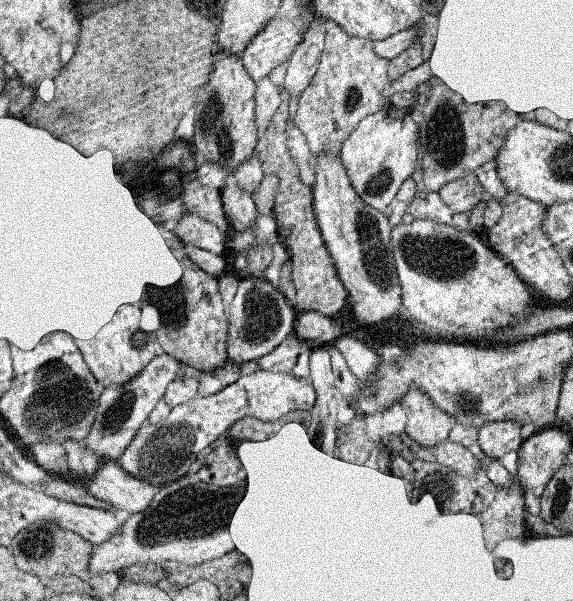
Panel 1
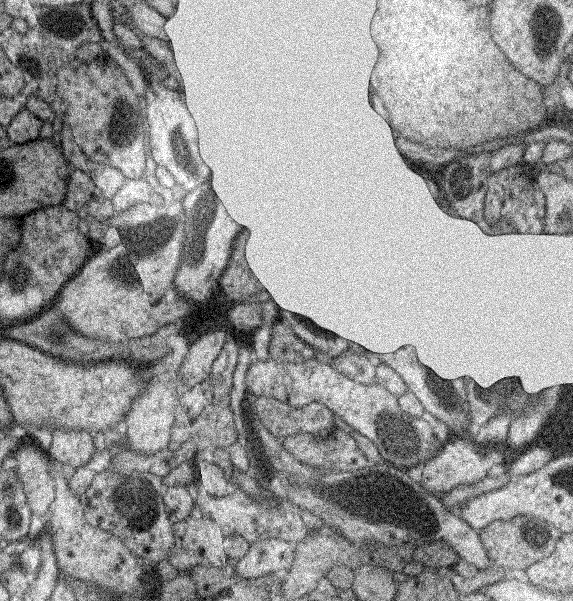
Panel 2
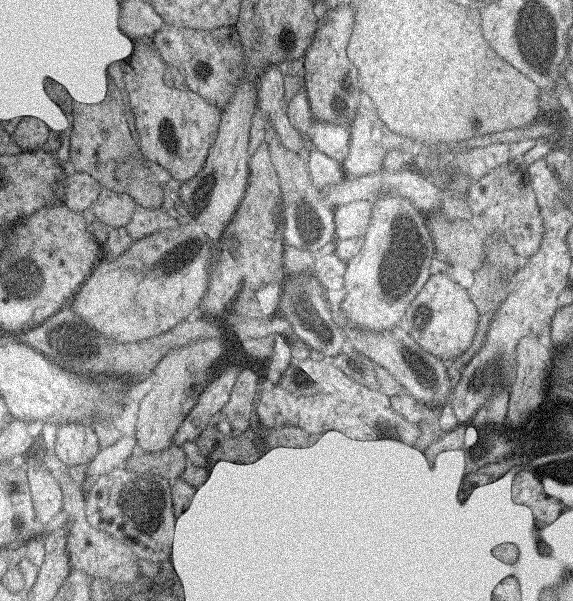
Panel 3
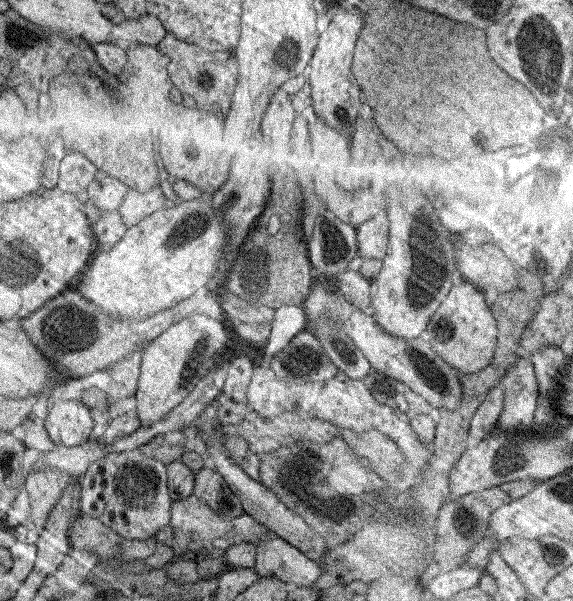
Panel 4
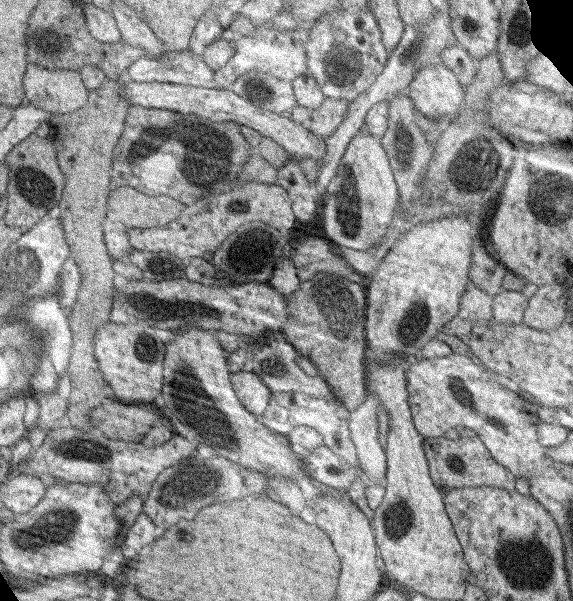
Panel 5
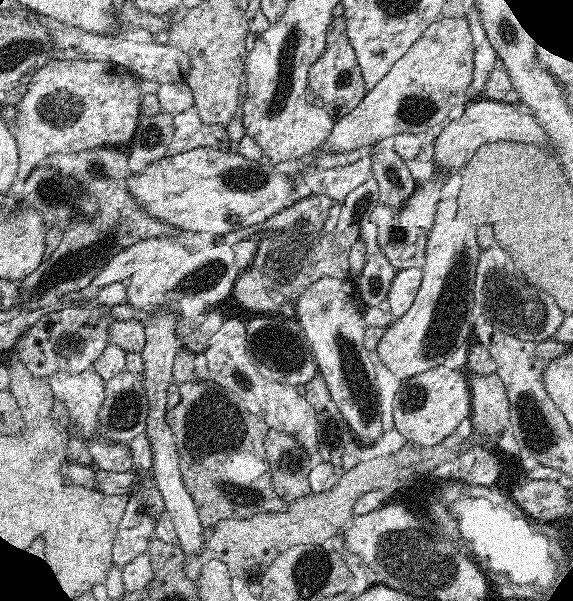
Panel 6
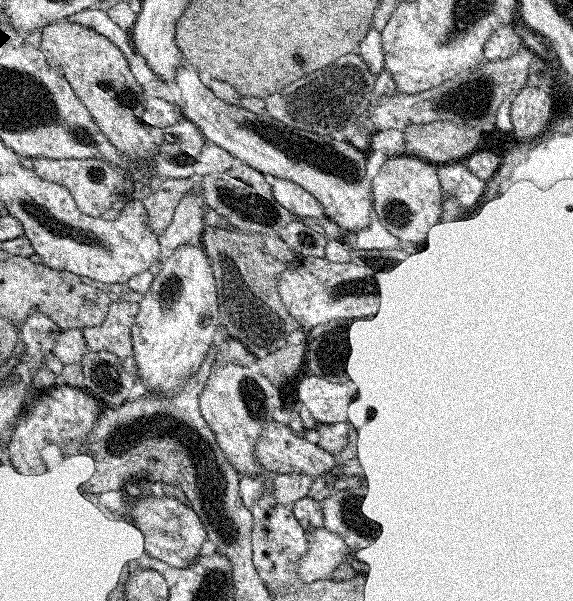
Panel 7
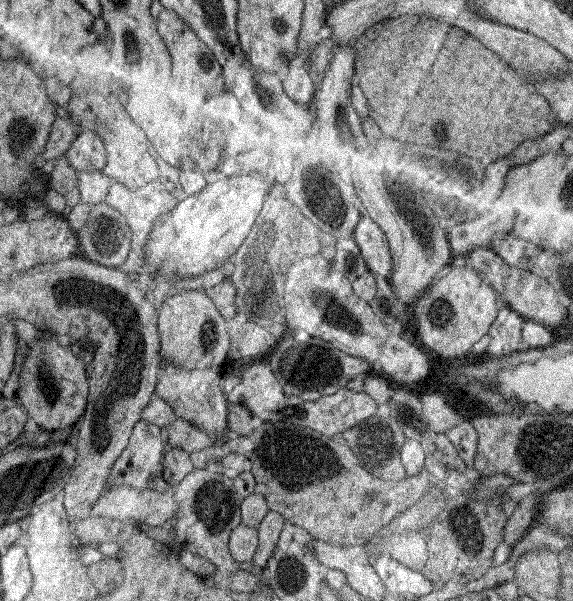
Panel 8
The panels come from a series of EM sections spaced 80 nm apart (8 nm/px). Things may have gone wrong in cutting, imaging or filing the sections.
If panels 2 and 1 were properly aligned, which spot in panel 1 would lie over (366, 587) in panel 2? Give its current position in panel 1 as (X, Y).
(202, 600)

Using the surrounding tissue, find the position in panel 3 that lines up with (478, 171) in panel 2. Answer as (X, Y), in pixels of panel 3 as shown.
(469, 168)

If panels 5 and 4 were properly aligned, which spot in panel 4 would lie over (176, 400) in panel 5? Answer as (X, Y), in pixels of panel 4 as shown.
(441, 267)

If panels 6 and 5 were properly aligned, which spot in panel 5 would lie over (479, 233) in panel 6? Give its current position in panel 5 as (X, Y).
(270, 483)

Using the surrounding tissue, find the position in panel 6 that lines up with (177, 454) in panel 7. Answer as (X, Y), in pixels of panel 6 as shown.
(95, 224)

